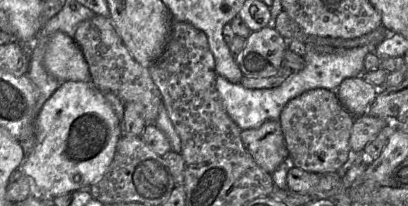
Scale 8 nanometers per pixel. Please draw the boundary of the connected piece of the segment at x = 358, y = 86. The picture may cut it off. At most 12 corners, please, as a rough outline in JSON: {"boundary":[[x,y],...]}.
{"boundary":[[361,77],[341,82],[336,94],[352,116],[366,114],[378,86]]}

